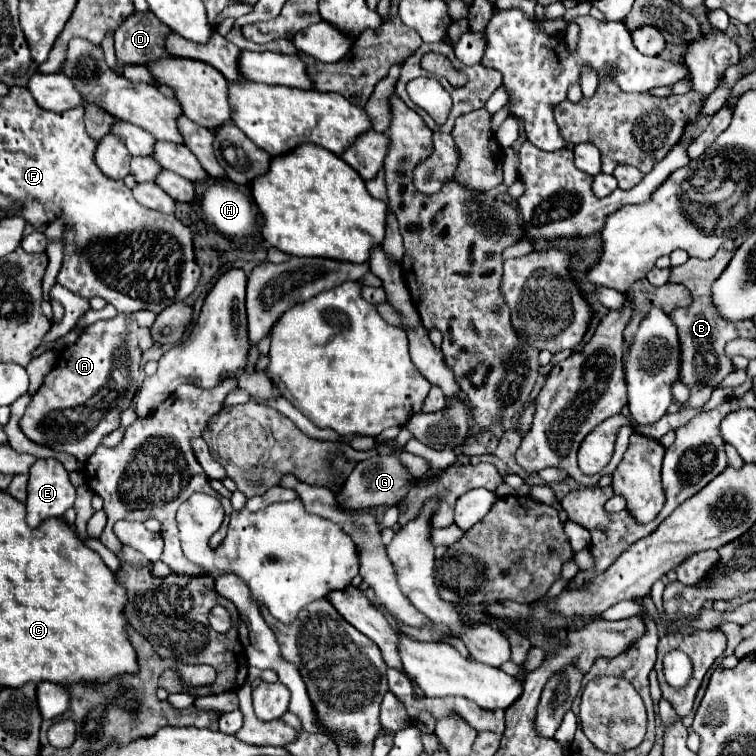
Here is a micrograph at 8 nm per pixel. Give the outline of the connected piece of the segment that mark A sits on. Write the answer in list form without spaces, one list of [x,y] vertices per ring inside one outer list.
[[[117,314],[113,320],[99,320],[91,324],[73,346],[65,348],[63,350],[65,354],[61,356],[61,364],[57,364],[49,372],[43,386],[29,402],[25,416],[21,418],[23,434],[37,444],[53,448],[57,452],[73,454],[77,460],[85,462],[93,454],[93,450],[101,444],[101,438],[119,428],[121,412],[131,406],[133,394],[137,394],[137,388],[141,388],[141,380],[139,380],[141,348],[137,346],[137,338],[135,338],[137,328],[139,326],[135,324],[133,316]]]

